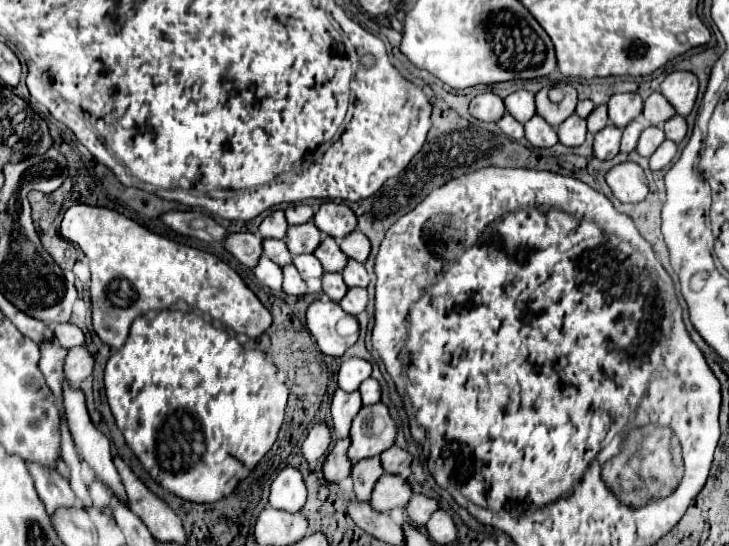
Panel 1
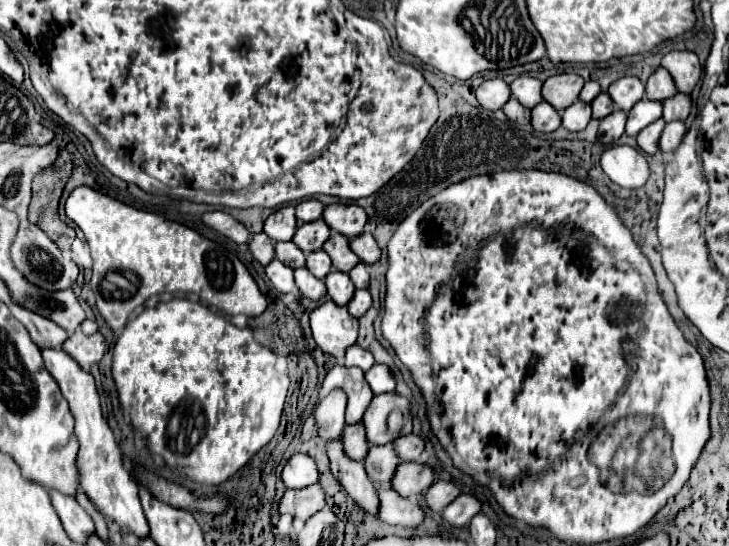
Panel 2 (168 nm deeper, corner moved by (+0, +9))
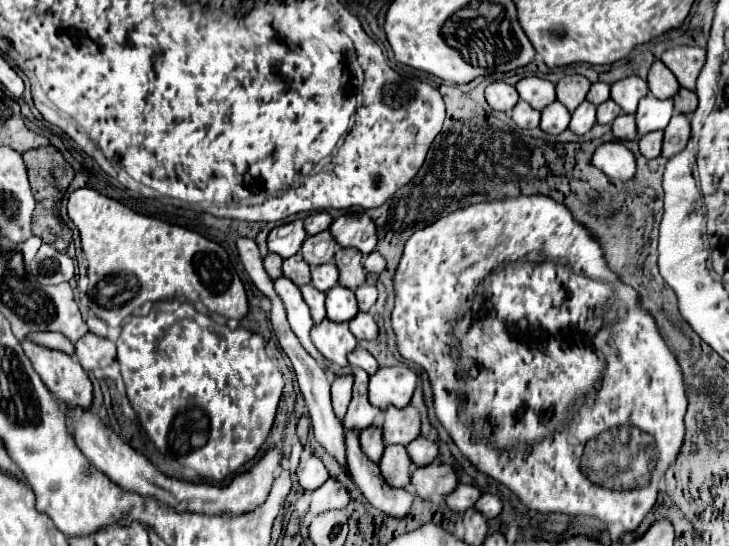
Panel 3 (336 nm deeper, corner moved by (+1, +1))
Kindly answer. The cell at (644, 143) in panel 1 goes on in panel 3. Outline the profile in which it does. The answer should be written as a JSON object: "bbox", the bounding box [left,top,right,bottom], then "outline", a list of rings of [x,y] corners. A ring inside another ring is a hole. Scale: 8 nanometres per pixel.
{"bbox":[638,131,664,159],"outline":[[[662,131],[646,133],[646,137],[640,137],[640,141],[638,141],[638,143],[640,143],[640,153],[642,153],[646,159],[656,159],[656,157],[660,157],[662,137],[664,137]]]}

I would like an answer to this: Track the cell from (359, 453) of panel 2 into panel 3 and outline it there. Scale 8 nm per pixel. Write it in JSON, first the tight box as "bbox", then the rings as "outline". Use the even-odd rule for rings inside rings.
{"bbox":[358,425,386,463],"outline":[[[370,425],[360,431],[358,439],[360,439],[362,451],[366,453],[366,457],[370,457],[370,461],[378,463],[382,457],[382,449],[386,447],[382,441],[382,429],[378,425]]]}

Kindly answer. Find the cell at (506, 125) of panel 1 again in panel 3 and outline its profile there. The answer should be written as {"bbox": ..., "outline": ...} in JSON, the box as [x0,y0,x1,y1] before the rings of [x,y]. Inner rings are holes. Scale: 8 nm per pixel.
{"bbox":[510,101,540,129],"outline":[[[518,101],[516,107],[510,111],[512,121],[522,129],[534,129],[540,123],[540,111],[532,109],[526,101]]]}

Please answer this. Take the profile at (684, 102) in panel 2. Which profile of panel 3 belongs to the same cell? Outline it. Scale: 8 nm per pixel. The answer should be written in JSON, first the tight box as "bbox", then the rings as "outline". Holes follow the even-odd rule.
{"bbox":[672,89,698,115],"outline":[[[680,89],[680,91],[672,97],[672,101],[674,101],[674,111],[676,111],[676,113],[682,113],[682,115],[694,113],[694,109],[696,109],[696,105],[698,105],[696,93],[694,93],[694,91],[688,91],[688,89]]]}

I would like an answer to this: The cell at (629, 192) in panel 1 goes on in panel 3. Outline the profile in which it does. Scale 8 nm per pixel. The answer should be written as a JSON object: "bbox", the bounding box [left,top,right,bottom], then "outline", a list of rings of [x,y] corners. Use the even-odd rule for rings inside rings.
{"bbox":[592,141,636,183],"outline":[[[618,141],[602,143],[596,149],[596,153],[592,157],[592,163],[614,181],[626,183],[636,175],[636,159],[634,159],[632,151],[626,149]]]}

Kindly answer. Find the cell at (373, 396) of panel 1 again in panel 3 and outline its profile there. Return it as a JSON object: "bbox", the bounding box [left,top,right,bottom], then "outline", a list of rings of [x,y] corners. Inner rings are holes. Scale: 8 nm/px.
{"bbox":[370,365,416,411],"outline":[[[406,365],[378,369],[370,377],[370,403],[382,411],[388,405],[406,407],[412,399],[414,387],[416,373],[410,371]]]}

